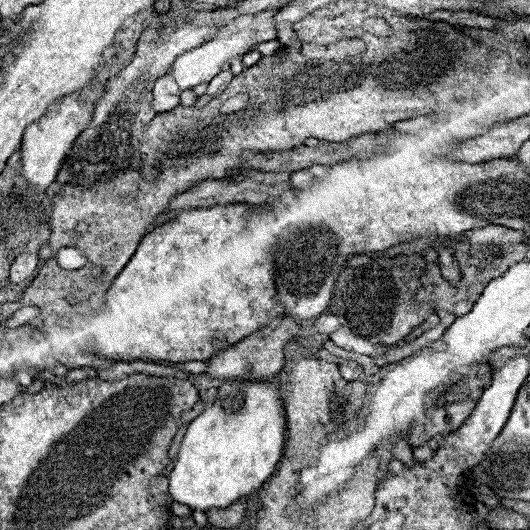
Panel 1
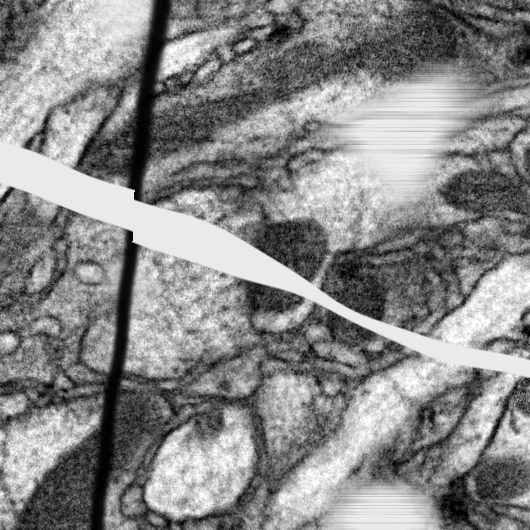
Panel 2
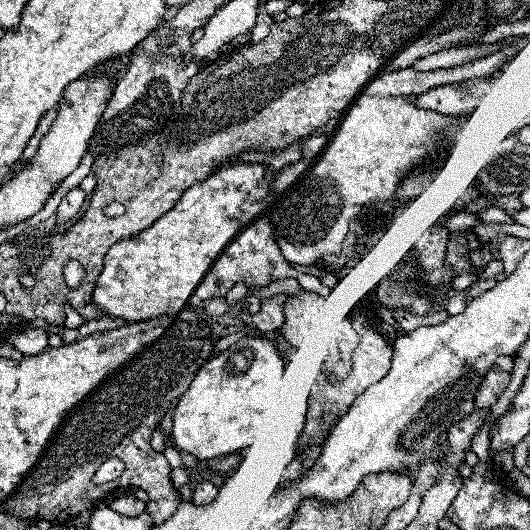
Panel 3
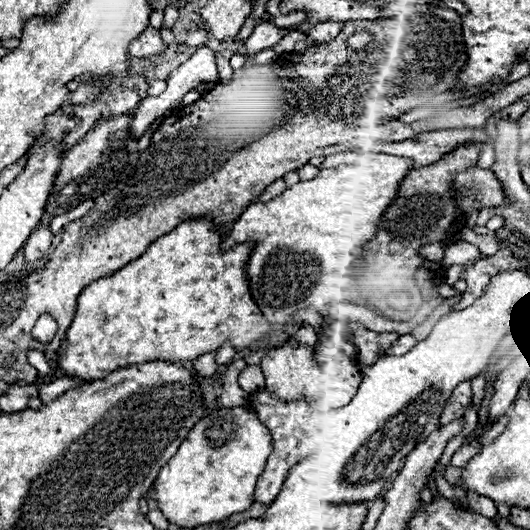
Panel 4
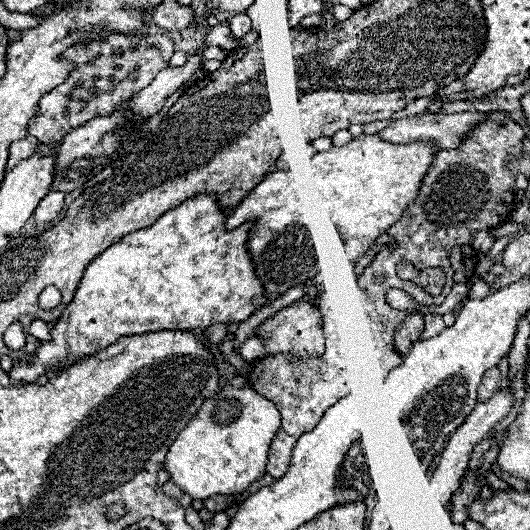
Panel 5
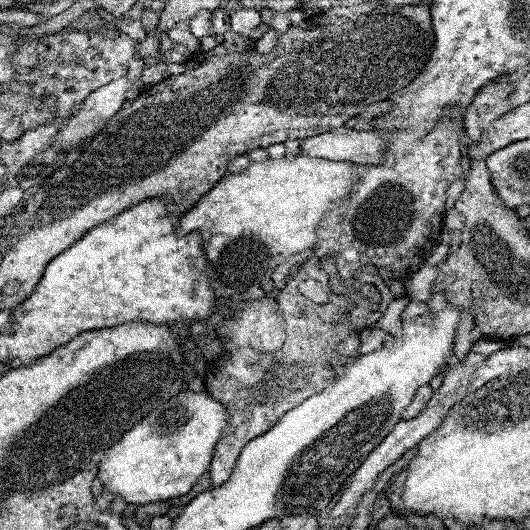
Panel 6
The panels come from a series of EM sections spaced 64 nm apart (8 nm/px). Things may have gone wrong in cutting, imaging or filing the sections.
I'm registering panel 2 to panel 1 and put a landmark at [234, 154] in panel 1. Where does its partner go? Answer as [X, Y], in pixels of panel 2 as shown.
[227, 140]

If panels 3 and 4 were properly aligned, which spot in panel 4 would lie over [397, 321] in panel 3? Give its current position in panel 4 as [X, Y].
[364, 351]

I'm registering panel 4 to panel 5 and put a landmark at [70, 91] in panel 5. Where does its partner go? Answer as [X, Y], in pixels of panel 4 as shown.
[55, 121]

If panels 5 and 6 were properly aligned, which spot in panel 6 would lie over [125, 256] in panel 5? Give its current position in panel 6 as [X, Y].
[88, 253]

